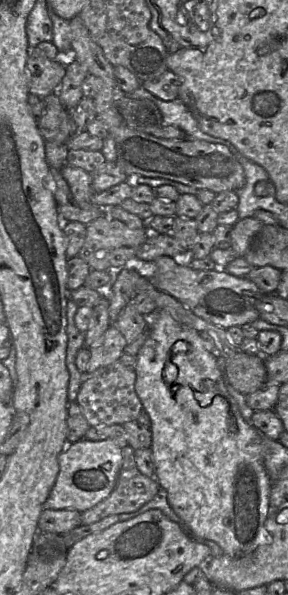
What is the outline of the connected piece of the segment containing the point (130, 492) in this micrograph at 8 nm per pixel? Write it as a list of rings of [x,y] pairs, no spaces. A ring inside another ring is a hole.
[[[130,445],[121,449],[123,464],[115,489],[106,499],[81,513],[82,525],[115,514],[134,512],[157,495],[160,485],[155,478],[147,477],[139,471],[135,450]]]

